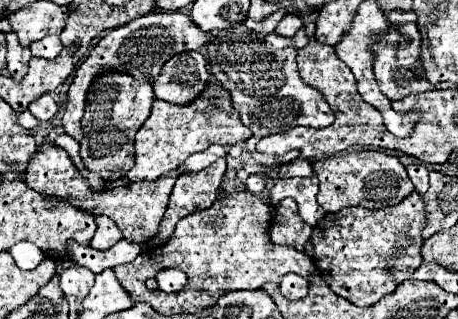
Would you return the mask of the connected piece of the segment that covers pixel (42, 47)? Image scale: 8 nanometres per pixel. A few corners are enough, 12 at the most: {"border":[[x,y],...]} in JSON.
{"border":[[49,35],[31,45],[33,57],[55,59],[61,53],[59,37]]}

